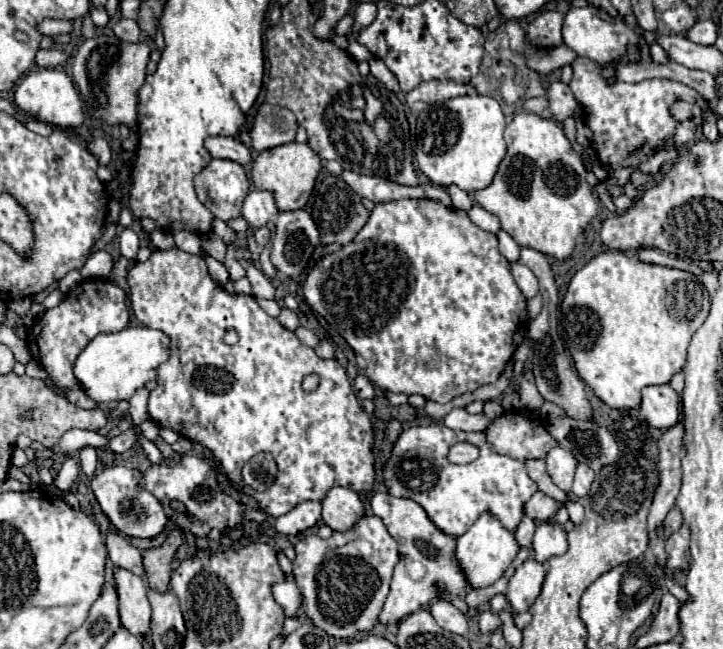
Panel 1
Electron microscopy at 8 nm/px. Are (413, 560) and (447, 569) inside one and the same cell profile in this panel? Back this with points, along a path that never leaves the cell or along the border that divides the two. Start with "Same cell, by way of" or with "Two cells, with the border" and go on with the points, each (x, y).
Same cell, by way of (422, 559)

